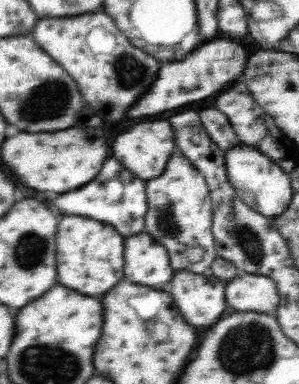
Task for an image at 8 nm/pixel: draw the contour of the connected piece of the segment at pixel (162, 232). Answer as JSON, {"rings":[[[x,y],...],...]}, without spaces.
{"rings":[[[180,152],[174,153],[160,178],[152,178],[146,183],[148,192],[148,212],[144,220],[144,230],[152,238],[160,241],[169,254],[184,254],[192,264],[180,262],[174,270],[190,270],[196,274],[209,272],[217,257],[215,240],[211,231],[213,202],[209,186],[203,175]]]}

